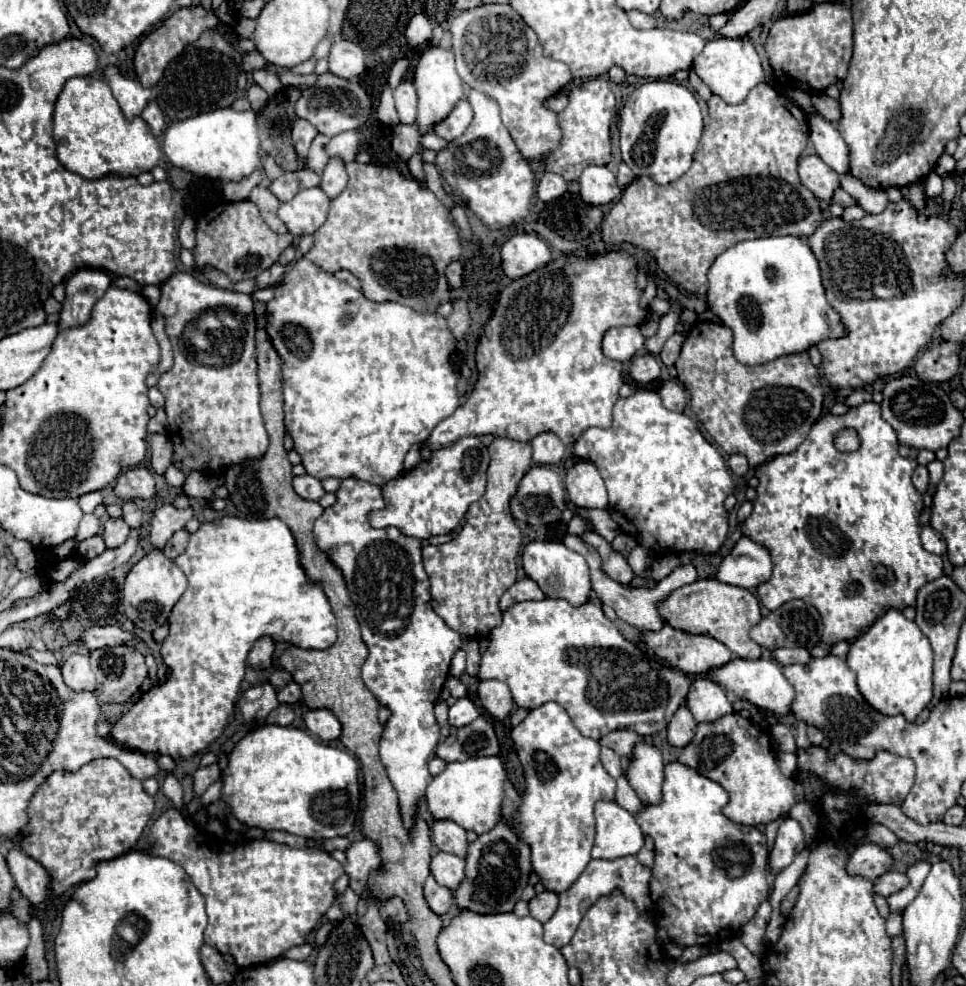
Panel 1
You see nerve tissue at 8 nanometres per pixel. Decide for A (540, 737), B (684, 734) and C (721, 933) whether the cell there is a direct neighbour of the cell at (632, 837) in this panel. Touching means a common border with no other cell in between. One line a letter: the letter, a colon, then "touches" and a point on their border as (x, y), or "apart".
A: touches (595, 822)
B: apart
C: touches (639, 826)

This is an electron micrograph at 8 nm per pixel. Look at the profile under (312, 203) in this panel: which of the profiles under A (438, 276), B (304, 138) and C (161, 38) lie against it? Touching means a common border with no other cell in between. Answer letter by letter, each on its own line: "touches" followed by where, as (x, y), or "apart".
A: touches (325, 218)
B: apart
C: apart

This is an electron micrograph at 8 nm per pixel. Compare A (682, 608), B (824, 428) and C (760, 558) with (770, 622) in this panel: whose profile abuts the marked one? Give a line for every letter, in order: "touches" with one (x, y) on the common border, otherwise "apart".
A: touches (752, 638)
B: touches (808, 604)
C: apart

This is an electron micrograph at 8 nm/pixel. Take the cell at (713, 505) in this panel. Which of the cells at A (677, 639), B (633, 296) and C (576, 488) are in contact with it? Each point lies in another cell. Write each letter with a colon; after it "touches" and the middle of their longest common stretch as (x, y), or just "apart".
A: apart
B: touches (600, 427)
C: touches (601, 477)

